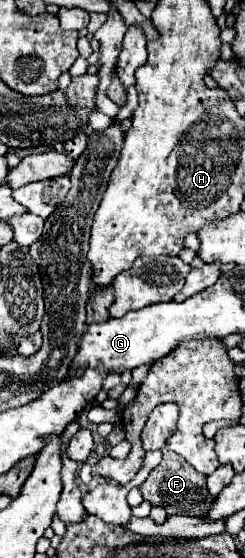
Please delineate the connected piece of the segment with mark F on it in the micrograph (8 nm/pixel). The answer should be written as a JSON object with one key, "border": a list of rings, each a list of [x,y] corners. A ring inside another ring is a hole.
{"border":[[[166,452],[162,462],[150,472],[144,484],[138,486],[144,500],[152,506],[162,506],[170,516],[172,514],[186,514],[186,516],[204,516],[214,502],[214,496],[206,488],[206,476],[198,474],[182,456],[174,452]]]}

